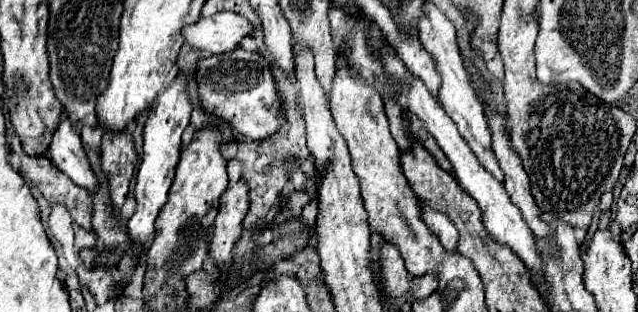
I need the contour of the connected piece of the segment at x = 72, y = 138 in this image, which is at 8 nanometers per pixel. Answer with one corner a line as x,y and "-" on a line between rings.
68,118
62,120
56,128
56,134
48,148
48,158
58,170
70,176
72,182
76,182
80,188
86,188
88,194
94,194
100,188
100,180
92,172
88,156
82,148
80,132
74,130

